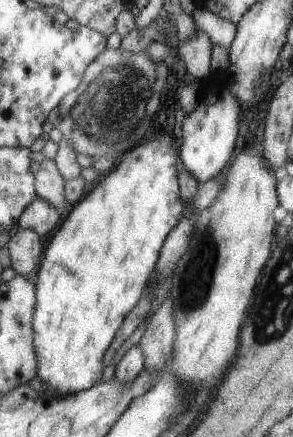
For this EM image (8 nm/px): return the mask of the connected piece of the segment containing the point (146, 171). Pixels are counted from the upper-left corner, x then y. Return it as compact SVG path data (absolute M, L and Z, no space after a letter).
M163 130L155 138L139 142L117 157L111 171L100 177L83 199L74 202L72 210L43 250L43 259L35 269L32 344L37 360L36 374L48 385L52 395L75 394L91 387L99 379L105 367L103 354L117 327L122 324L125 313L133 309L144 291L165 236L185 212L195 215L208 208L222 188L223 181L207 180L198 186L189 202L180 197L180 157L174 146L175 140L172 133L169 135Z

